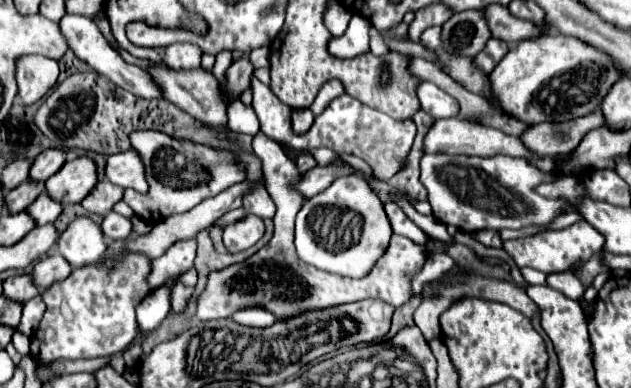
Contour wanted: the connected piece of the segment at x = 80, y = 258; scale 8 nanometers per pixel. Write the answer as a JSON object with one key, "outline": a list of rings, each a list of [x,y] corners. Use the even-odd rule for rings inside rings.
{"outline":[[[76,217],[60,235],[58,249],[76,269],[76,265],[96,265],[104,257],[108,243],[100,225],[90,217]]]}

